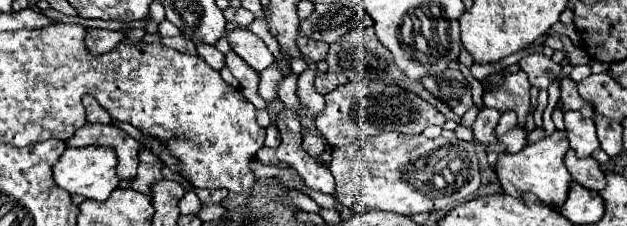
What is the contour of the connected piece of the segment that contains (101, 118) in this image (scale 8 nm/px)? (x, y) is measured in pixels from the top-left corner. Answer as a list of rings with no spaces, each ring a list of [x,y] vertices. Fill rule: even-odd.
[[[83,97],[83,105],[87,111],[87,123],[111,123],[109,113],[93,97]]]

